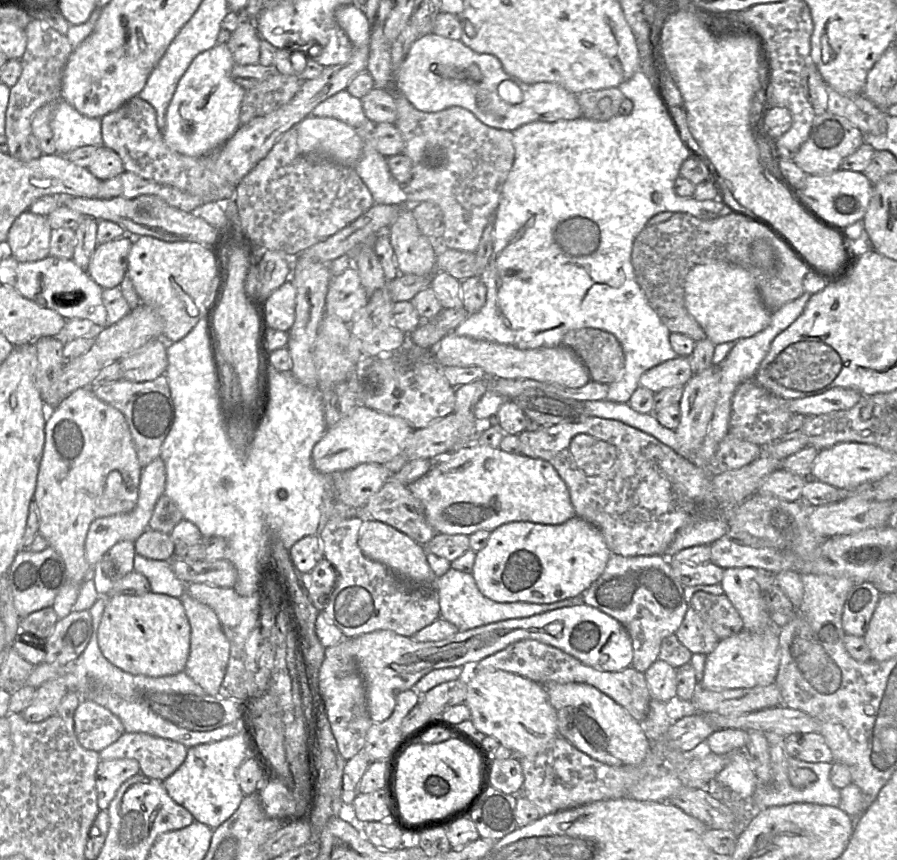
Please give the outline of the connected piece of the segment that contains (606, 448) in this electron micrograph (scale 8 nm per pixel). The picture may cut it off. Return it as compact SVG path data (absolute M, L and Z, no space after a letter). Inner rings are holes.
M578 434L570 443L577 466L587 476L598 476L612 468L617 459L614 445L589 434Z

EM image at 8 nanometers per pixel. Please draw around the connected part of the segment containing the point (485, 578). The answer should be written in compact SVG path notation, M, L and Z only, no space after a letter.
M576 515L559 525L510 522L491 531L486 546L476 552L471 575L479 591L495 602L551 604L580 597L604 572L610 555L601 532Z

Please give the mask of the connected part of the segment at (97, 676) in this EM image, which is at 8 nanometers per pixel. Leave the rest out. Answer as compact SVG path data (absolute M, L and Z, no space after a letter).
M100 596L89 609L92 617L93 632L91 639L82 652L74 661L77 669L84 669L89 682L89 694L85 694L81 699L91 700L111 711L117 716L124 726L125 732L129 733L146 733L156 737L169 739L191 748L200 744L207 744L221 741L238 734L240 730L238 724L228 724L210 731L192 731L179 727L172 722L156 714L145 701L145 696L151 692L192 694L203 696L205 691L201 686L196 684L184 671L161 677L151 677L145 675L134 675L121 670L110 663L102 654L97 631L103 612L107 603L107 596Z

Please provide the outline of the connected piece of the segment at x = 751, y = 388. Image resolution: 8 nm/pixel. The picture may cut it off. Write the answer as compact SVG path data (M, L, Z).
M755 379L742 382L736 389L731 403L731 417L728 434L758 446L772 442L787 433L787 424L793 415L788 400L774 395Z

